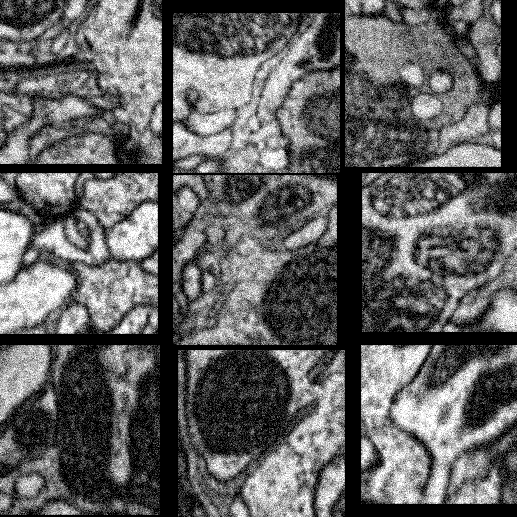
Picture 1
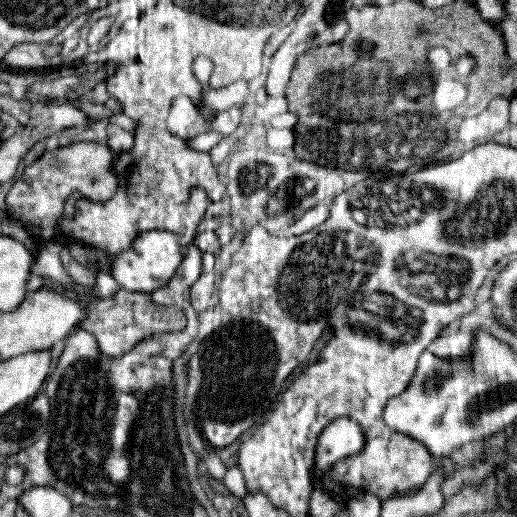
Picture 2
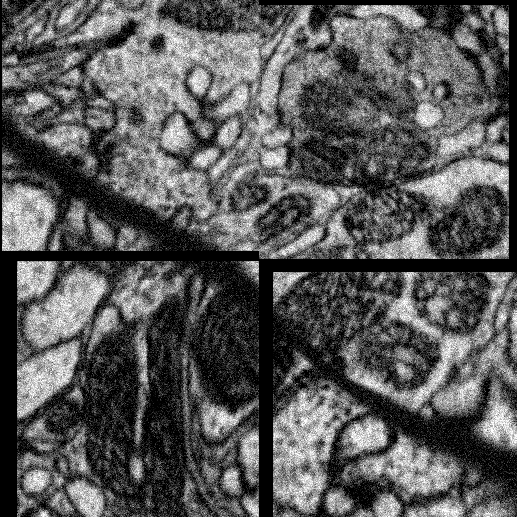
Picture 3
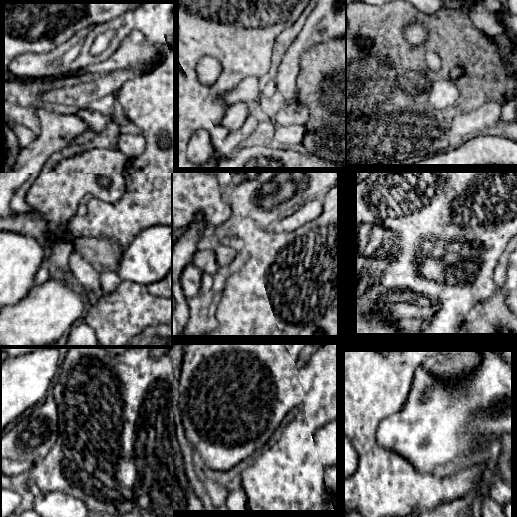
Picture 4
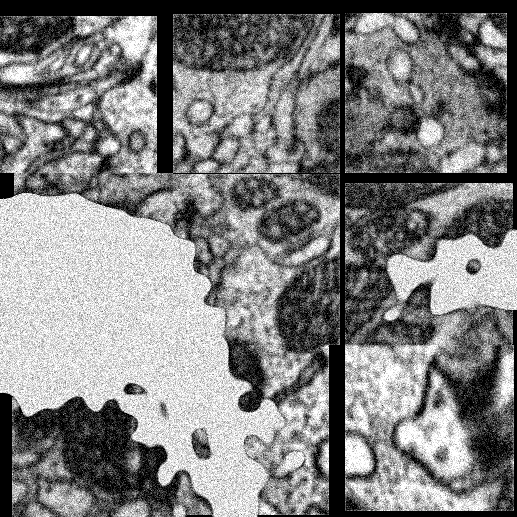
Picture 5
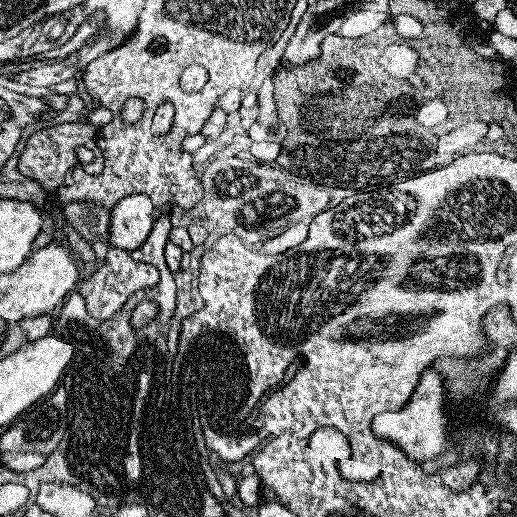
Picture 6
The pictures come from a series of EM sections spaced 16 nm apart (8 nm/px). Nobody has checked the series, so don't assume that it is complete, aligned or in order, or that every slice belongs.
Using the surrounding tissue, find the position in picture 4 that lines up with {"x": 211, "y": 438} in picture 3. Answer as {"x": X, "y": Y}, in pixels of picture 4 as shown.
{"x": 213, "y": 468}

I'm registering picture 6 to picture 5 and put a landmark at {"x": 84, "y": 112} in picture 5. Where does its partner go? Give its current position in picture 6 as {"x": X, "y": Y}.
{"x": 67, "y": 86}

